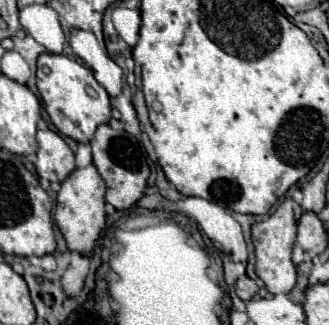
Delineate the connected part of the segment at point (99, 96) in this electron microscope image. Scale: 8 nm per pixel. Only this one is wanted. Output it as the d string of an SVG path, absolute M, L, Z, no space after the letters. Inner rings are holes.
M41 54L37 60L37 88L45 102L45 110L53 122L53 126L63 134L73 138L75 142L89 142L99 124L111 122L111 98L105 88L95 80L93 72L79 64L77 60L69 60L61 54ZM49 68L49 74L43 72Z

